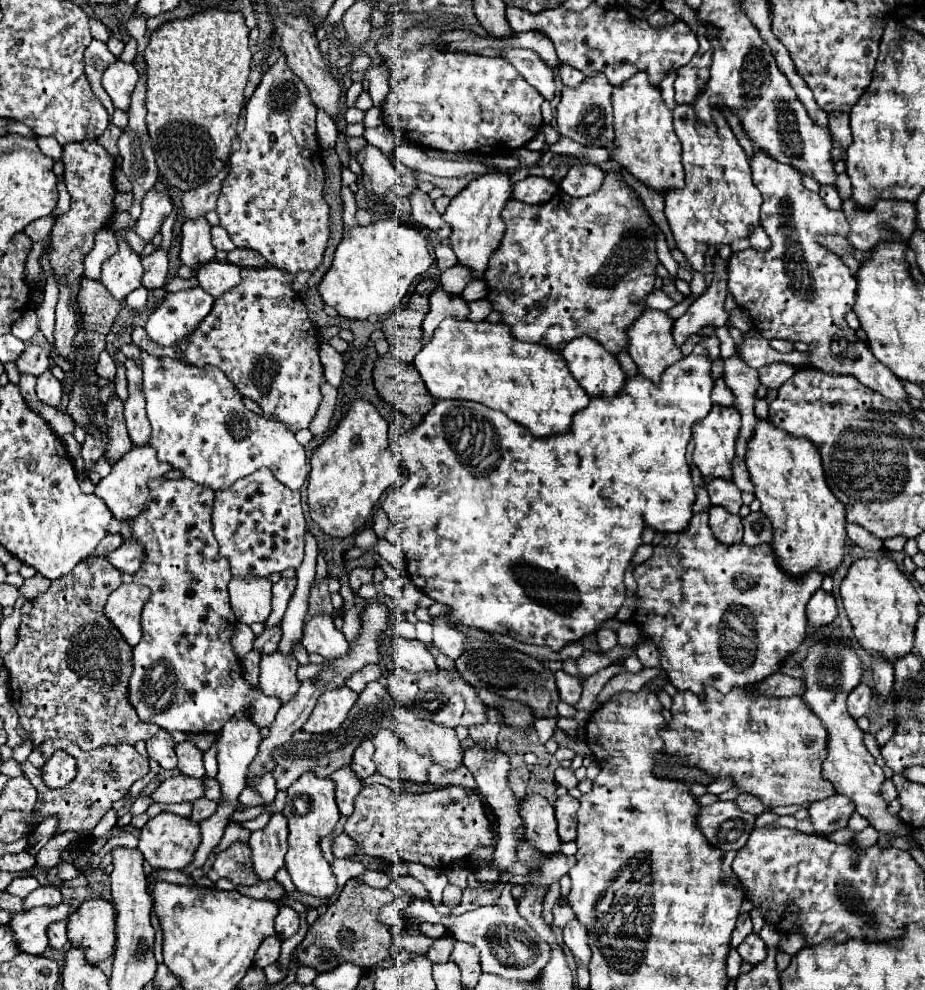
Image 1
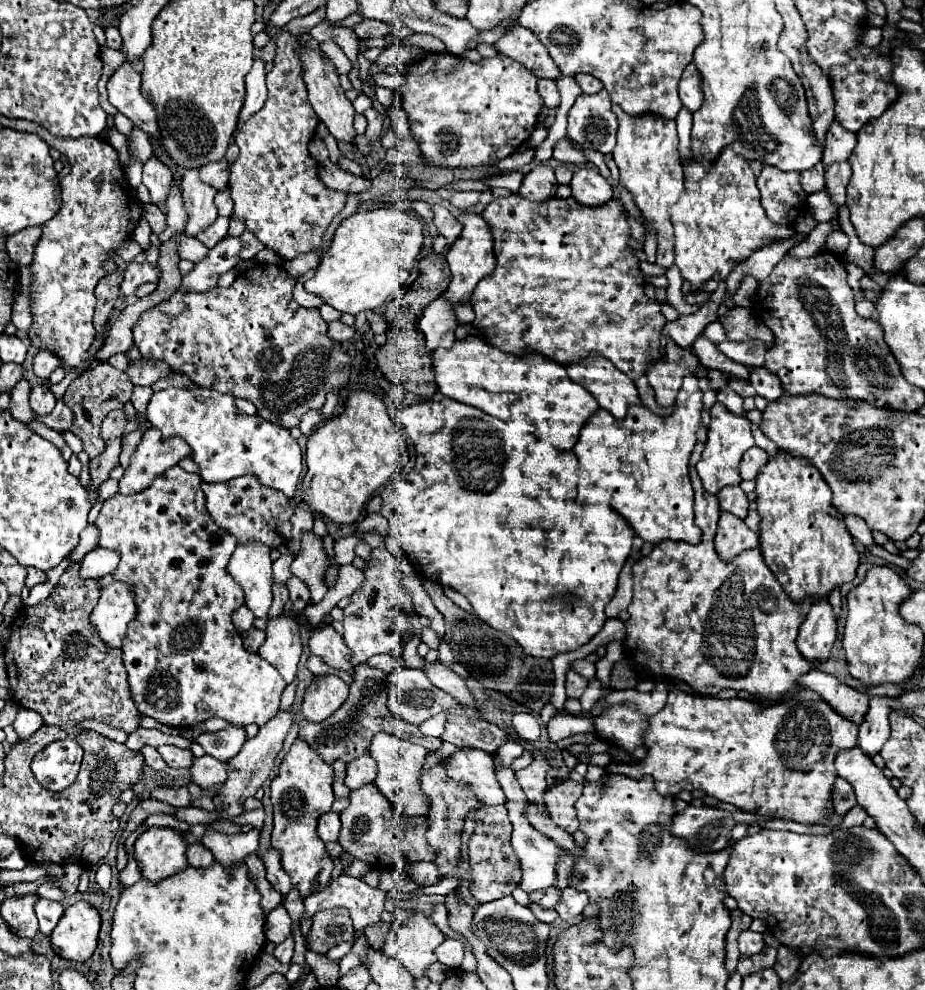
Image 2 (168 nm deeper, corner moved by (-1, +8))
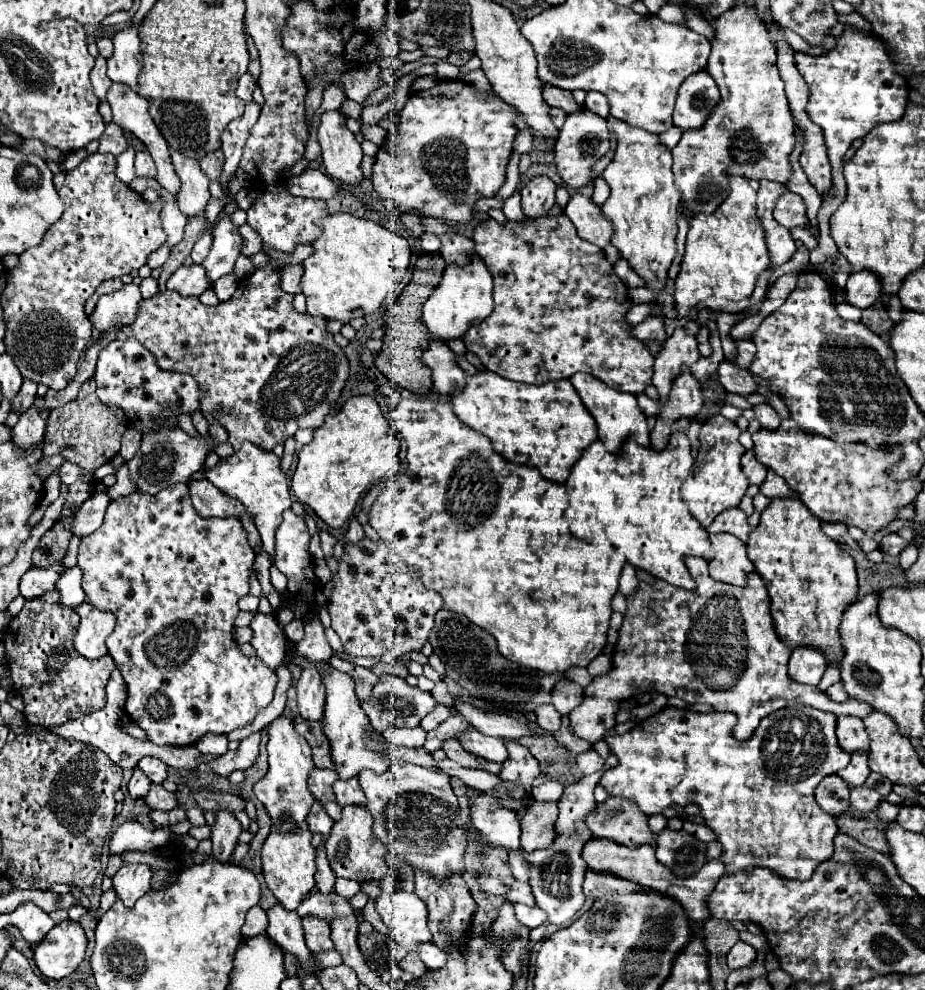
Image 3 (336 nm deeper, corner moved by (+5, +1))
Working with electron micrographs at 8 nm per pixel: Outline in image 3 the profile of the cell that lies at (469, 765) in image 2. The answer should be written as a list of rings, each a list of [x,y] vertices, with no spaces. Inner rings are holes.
[[[477,794],[471,800],[471,818],[473,824],[489,836],[491,842],[505,846],[505,850],[513,850],[519,846],[519,818],[507,806],[501,806],[489,794]]]

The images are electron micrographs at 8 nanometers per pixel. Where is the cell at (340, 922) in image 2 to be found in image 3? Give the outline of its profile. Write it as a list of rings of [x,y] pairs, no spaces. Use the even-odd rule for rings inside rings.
[[[309,916],[309,918],[303,918],[303,930],[305,930],[307,948],[309,948],[313,954],[333,950],[333,940],[331,940],[331,926],[329,926],[329,922]]]

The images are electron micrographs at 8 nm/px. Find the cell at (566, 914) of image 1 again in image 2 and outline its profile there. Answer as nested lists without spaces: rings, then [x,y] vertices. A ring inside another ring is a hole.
[[[551,887],[547,891],[533,891],[533,893],[529,893],[529,897],[531,897],[533,903],[537,903],[541,907],[547,907],[547,909],[555,907],[559,903],[559,899],[561,899],[557,887]]]

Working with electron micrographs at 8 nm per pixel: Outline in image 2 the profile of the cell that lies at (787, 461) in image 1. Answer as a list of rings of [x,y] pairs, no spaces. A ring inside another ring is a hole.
[[[779,451],[777,457],[769,459],[757,477],[757,511],[761,515],[759,525],[759,549],[771,573],[777,577],[785,593],[795,603],[803,603],[805,597],[811,601],[827,597],[833,589],[839,589],[843,583],[855,579],[859,567],[859,553],[853,545],[849,531],[845,529],[843,517],[835,507],[831,507],[831,491],[819,471],[813,465],[807,465],[805,459],[795,459],[789,453]]]

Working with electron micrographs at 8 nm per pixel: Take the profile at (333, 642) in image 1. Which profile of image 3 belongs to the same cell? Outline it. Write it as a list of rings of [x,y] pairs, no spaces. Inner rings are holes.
[[[301,658],[301,668],[307,668],[307,666],[313,666],[321,672],[321,678],[323,678],[323,684],[327,688],[327,702],[325,702],[325,718],[323,718],[323,730],[331,742],[331,750],[333,750],[333,762],[335,762],[335,770],[339,772],[339,778],[347,780],[351,776],[357,776],[359,770],[363,768],[369,768],[373,772],[383,772],[379,770],[379,764],[385,762],[383,760],[383,754],[387,754],[389,750],[381,750],[381,752],[369,752],[363,748],[363,728],[369,724],[367,720],[367,714],[363,712],[361,704],[359,704],[359,698],[355,694],[355,680],[345,674],[345,672],[339,672],[335,670],[329,662],[311,662],[307,658]]]

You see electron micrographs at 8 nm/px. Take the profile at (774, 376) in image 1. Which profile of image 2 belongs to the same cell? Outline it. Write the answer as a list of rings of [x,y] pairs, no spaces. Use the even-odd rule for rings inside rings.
[[[759,367],[751,373],[751,385],[755,387],[757,395],[765,397],[767,401],[775,401],[775,399],[779,399],[779,395],[783,395],[783,387],[781,387],[779,379],[763,367]]]

